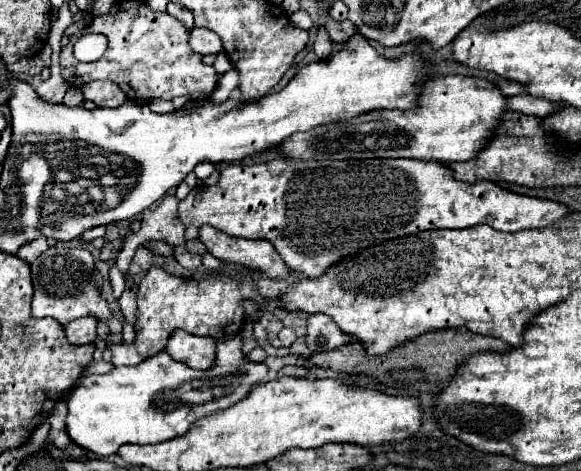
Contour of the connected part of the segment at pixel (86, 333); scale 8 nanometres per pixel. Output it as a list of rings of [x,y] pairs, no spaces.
[[[87,316],[74,320],[64,326],[66,338],[70,344],[90,344],[97,338],[98,320]]]

